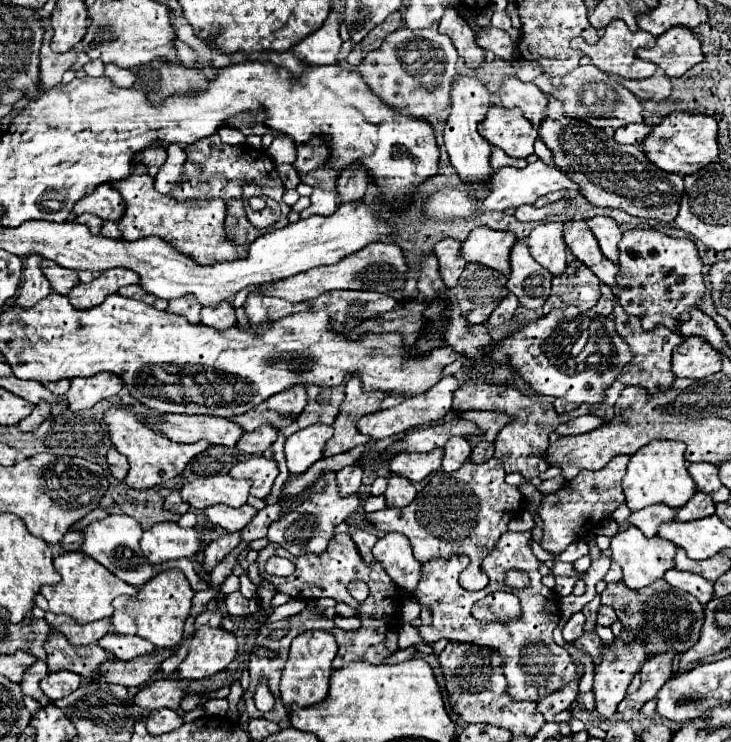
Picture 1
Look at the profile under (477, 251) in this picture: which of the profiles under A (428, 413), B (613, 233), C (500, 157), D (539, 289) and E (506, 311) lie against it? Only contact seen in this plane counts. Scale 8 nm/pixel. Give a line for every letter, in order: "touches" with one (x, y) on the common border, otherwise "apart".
A: apart
B: apart
C: apart
D: touches (509, 257)
E: apart

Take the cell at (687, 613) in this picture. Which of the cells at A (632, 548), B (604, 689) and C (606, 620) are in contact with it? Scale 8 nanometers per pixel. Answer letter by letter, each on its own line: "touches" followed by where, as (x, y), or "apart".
A: touches (642, 587)
B: touches (639, 639)
C: touches (612, 608)

